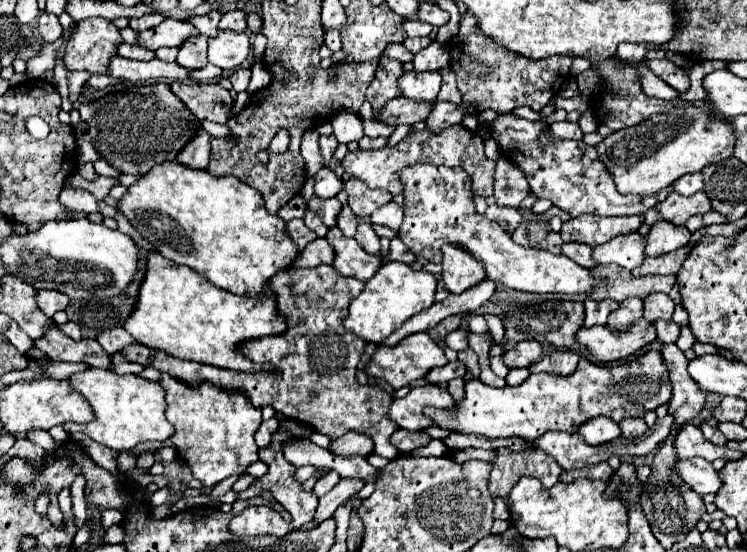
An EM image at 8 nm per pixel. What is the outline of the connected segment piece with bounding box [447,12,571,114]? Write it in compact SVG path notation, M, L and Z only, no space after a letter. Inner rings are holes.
M469 12L461 20L457 36L447 42L447 48L451 54L449 66L457 76L457 86L463 94L463 102L475 106L477 112L493 110L501 114L513 112L519 106L529 106L531 110L539 112L543 106L549 104L555 92L559 92L571 68L569 56L555 55L533 60L523 58L521 54L515 54L511 50L503 50L503 46L499 46L491 38L479 34L477 20Z

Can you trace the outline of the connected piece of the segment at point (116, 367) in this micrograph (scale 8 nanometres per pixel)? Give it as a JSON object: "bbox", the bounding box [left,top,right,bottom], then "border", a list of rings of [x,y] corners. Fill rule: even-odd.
{"bbox":[111,354,143,374],"border":[[[111,354],[111,370],[115,374],[129,374],[129,372],[139,374],[143,370],[143,366],[135,364],[135,362],[127,362],[121,354]]]}

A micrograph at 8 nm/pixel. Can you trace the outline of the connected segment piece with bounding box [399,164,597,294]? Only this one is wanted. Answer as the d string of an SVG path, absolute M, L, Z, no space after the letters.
M415 164L399 170L399 180L403 182L405 196L405 218L399 228L399 238L413 254L423 256L433 264L441 264L443 244L463 246L463 250L471 252L477 262L483 262L487 278L493 282L537 294L587 294L597 284L587 268L577 266L567 256L555 256L547 250L519 246L511 240L511 234L501 228L501 224L477 214L473 206L471 178L465 170Z

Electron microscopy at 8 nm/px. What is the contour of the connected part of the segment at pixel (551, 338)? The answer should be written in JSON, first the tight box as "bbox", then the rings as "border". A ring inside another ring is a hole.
{"bbox":[489,300,585,378],"border":[[[549,300],[549,302],[545,302],[545,308],[543,308],[543,304],[529,304],[529,306],[511,304],[509,310],[503,314],[503,326],[505,326],[505,342],[493,344],[489,350],[491,370],[501,378],[507,376],[507,366],[501,360],[503,352],[511,350],[521,340],[539,340],[543,344],[553,346],[555,350],[575,350],[575,352],[579,350],[581,354],[585,354],[583,348],[575,342],[575,332],[583,326],[583,302]]]}

